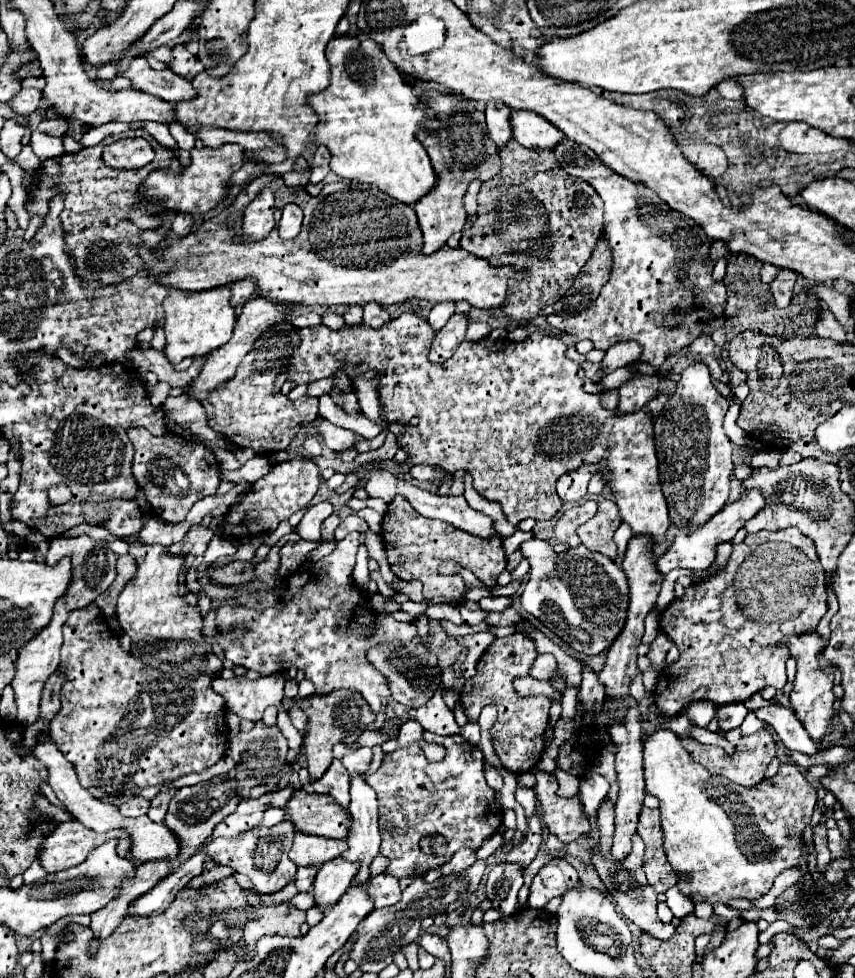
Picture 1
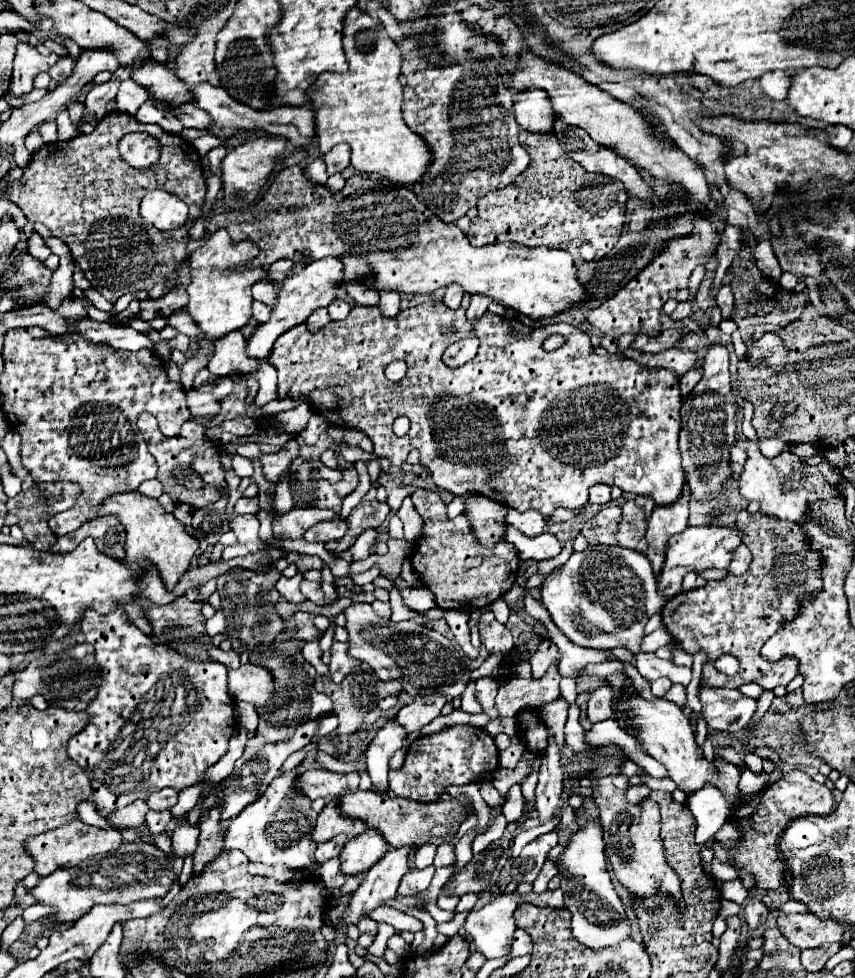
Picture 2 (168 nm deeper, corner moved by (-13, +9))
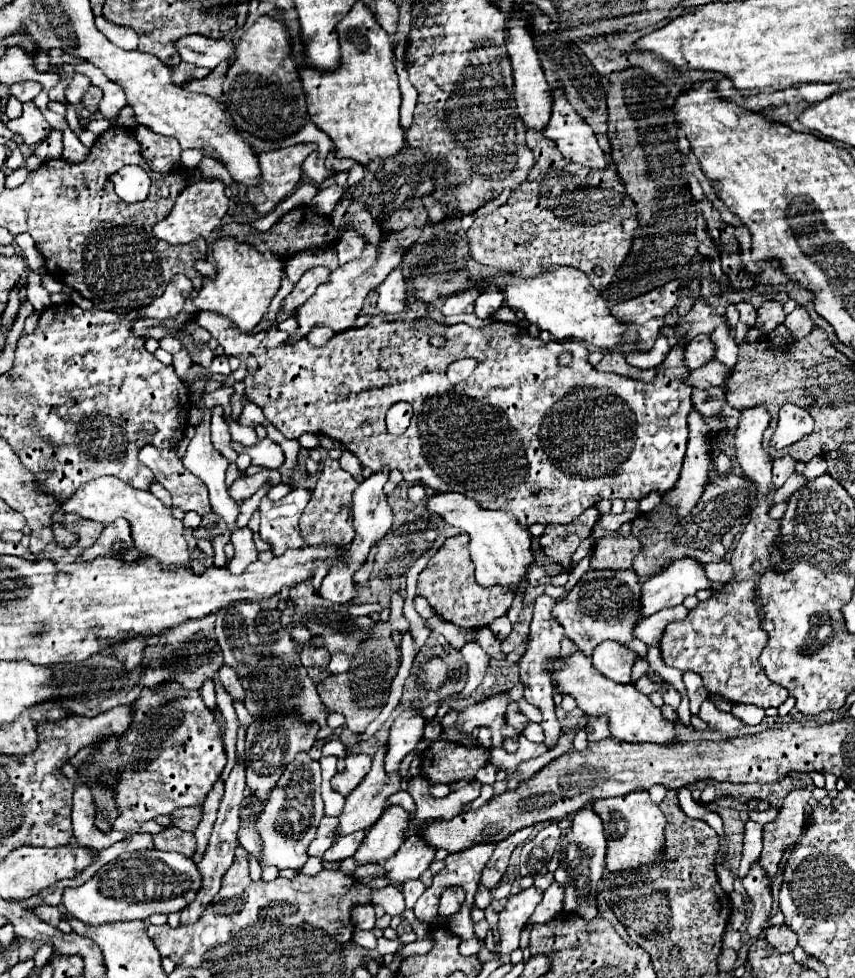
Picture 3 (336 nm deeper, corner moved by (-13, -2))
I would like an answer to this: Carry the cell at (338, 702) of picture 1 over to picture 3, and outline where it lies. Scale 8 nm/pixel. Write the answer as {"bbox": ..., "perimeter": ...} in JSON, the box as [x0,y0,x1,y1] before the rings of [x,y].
{"bbox":[317,591,409,733],"perimeter":[[[395,591],[391,593],[391,617],[389,623],[381,623],[377,627],[377,631],[363,641],[359,653],[355,655],[351,669],[347,673],[341,675],[329,675],[327,679],[317,683],[317,691],[321,695],[321,699],[325,701],[325,707],[331,711],[337,711],[345,717],[345,725],[353,731],[353,733],[363,733],[367,729],[367,725],[381,713],[383,705],[387,703],[389,697],[389,683],[391,679],[397,675],[399,669],[399,651],[391,639],[391,631],[409,631],[409,625],[401,613],[403,609],[403,599],[401,595]]]}

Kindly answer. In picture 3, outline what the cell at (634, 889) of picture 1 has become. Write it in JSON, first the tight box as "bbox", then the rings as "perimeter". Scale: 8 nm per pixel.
{"bbox":[591,791,667,873],"perimeter":[[[633,791],[621,797],[607,797],[597,799],[591,803],[595,813],[601,817],[605,835],[607,835],[607,869],[611,873],[625,873],[633,869],[653,867],[653,865],[667,865],[667,859],[661,857],[665,835],[663,829],[667,825],[667,819],[663,811],[651,803],[647,791]]]}

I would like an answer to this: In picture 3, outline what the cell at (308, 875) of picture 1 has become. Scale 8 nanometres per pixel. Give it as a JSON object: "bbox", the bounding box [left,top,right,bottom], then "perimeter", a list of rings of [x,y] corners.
{"bbox":[323,831,365,861],"perimeter":[[[357,831],[357,833],[353,833],[353,835],[339,837],[339,839],[325,851],[323,859],[325,859],[325,861],[341,861],[341,859],[351,857],[351,855],[357,851],[357,847],[361,845],[363,837],[365,837],[365,831]]]}

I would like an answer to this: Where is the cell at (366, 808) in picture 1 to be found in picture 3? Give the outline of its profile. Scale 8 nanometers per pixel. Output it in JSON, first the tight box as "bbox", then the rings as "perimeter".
{"bbox":[385,709,425,775],"perimeter":[[[417,709],[403,711],[393,721],[391,735],[385,745],[385,773],[387,775],[399,773],[399,765],[401,765],[403,757],[411,749],[415,749],[415,745],[421,741],[423,727],[425,727],[425,719],[419,715]]]}

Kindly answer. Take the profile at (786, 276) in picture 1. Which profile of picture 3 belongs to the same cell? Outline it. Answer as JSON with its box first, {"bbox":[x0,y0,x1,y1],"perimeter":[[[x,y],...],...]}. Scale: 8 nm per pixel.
{"bbox":[785,307,813,337],"perimeter":[[[797,307],[793,313],[787,315],[785,325],[793,333],[793,337],[805,337],[805,333],[813,327],[813,321],[805,307]]]}

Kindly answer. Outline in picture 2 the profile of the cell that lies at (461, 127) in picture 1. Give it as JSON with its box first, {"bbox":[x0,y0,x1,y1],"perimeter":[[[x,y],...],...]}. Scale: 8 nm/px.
{"bbox":[403,46,531,224],"perimeter":[[[415,46],[415,50],[403,60],[403,74],[407,78],[403,118],[415,134],[425,138],[429,150],[433,150],[433,166],[429,166],[425,178],[421,178],[421,200],[425,200],[425,206],[429,206],[429,210],[435,212],[443,222],[451,224],[457,222],[457,218],[465,216],[467,210],[477,204],[479,196],[509,186],[529,166],[531,158],[519,142],[521,128],[513,112],[501,110],[501,102],[497,102],[495,86],[503,86],[503,82],[493,62],[473,62],[473,58],[465,58],[459,64],[441,68],[429,64],[425,52],[419,46]]]}

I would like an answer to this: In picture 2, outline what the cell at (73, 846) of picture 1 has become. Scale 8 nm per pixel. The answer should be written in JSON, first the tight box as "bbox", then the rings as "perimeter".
{"bbox":[25,820,123,878],"perimeter":[[[73,820],[71,824],[65,824],[57,830],[49,830],[49,832],[43,832],[39,836],[33,836],[33,838],[27,838],[25,840],[25,850],[27,854],[31,854],[31,858],[35,860],[35,868],[33,872],[39,874],[41,878],[47,876],[47,874],[53,874],[53,870],[57,868],[69,868],[69,866],[77,866],[79,862],[95,856],[95,854],[105,854],[105,852],[111,852],[115,848],[119,848],[123,842],[121,838],[121,832],[109,828],[109,830],[101,830],[101,828],[95,828],[95,826],[89,826],[89,824],[83,824],[81,820]]]}

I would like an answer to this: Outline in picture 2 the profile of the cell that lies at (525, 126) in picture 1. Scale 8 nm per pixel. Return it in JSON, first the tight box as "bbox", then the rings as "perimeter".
{"bbox":[513,90,553,132],"perimeter":[[[523,90],[513,98],[515,120],[521,128],[529,132],[551,132],[553,130],[553,110],[545,90]]]}

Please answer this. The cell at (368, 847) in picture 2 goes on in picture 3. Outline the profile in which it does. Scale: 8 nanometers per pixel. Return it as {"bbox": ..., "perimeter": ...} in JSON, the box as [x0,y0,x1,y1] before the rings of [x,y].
{"bbox":[353,805,409,865],"perimeter":[[[397,805],[387,807],[379,821],[367,831],[363,843],[353,855],[353,861],[359,865],[385,863],[405,841],[405,837],[401,837],[401,833],[405,833],[405,825],[409,825],[409,813]]]}

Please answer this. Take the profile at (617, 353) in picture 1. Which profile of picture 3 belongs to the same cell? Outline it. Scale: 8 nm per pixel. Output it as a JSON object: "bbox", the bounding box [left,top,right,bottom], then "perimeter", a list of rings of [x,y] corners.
{"bbox":[683,335,713,369],"perimeter":[[[697,335],[685,345],[683,357],[689,369],[697,369],[713,359],[713,343],[709,341],[707,335]]]}

